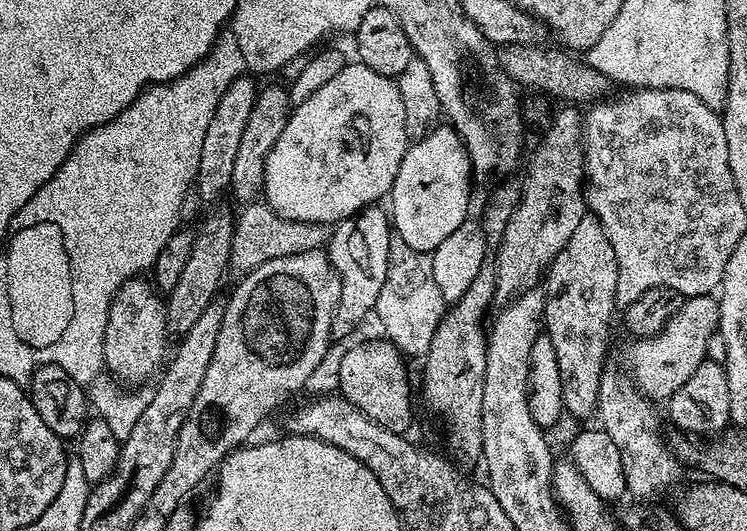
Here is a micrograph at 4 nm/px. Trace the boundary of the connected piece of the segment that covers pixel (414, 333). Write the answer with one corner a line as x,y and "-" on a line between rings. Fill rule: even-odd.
394,236
388,247
387,280
374,309
375,319
384,326
383,332
403,355
422,358
433,342
434,331
446,311
446,301
434,279
433,262
427,252
412,250
406,242

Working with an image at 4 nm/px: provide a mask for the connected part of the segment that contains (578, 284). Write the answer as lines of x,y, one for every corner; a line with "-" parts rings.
586,214
582,218
582,222
578,222
578,226
574,229
574,234
570,234
570,242
566,242
566,246
562,246
562,250
552,260
546,273
546,284
548,280
548,288
546,287
546,295
544,297
544,322
543,331
550,338
550,342
554,342
554,351
558,354
558,374
562,374
562,402
564,403
564,411
570,417
577,416
578,419
584,420
590,417
596,410
596,399
600,393
600,379
606,370
604,359
608,356
608,327
612,324
612,315
618,312
616,303
616,287
618,286
618,258
614,258
614,246
610,246
610,238
606,234
606,230
598,222
598,218
591,214

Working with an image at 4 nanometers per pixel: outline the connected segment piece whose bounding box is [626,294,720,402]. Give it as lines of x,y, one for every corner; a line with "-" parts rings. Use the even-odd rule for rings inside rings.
715,295
687,297
658,335
642,336
631,341
627,375
643,396
653,402
667,402
678,386
684,386
690,374
704,363
710,338
717,335
719,327
720,301

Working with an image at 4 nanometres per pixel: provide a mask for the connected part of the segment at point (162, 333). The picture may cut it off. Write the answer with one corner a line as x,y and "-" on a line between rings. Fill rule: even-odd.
133,278
126,281
117,290
108,311
104,339
104,368
112,371
113,373
109,373
124,386
144,386
152,375
155,377
165,363
164,347
167,346
168,340
170,341
164,309
165,297
147,279
145,280

